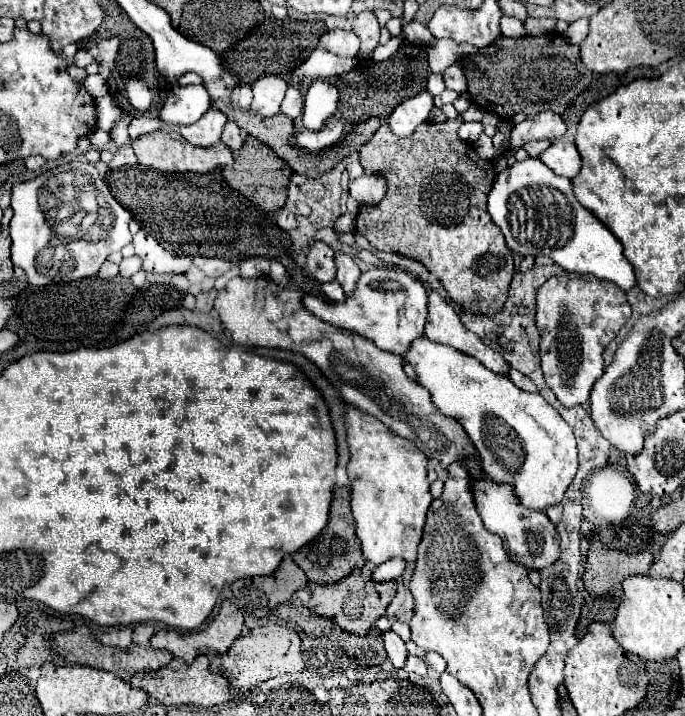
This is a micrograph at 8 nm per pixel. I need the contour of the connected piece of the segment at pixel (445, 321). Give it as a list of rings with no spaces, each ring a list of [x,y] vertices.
[[[413,275],[413,277],[417,277],[417,281],[421,281],[423,285],[425,285],[425,289],[427,289],[427,295],[429,295],[429,315],[427,315],[427,323],[425,323],[425,337],[427,339],[431,339],[431,341],[437,341],[437,343],[443,343],[443,345],[451,345],[451,347],[455,347],[457,351],[461,351],[461,353],[467,353],[467,355],[471,355],[471,357],[475,357],[477,361],[481,361],[487,369],[491,369],[493,373],[499,373],[499,375],[507,375],[507,371],[509,371],[509,365],[505,363],[505,359],[499,355],[499,353],[495,353],[491,347],[487,347],[475,333],[471,333],[469,329],[465,329],[465,325],[461,323],[461,319],[459,319],[459,315],[457,315],[457,311],[423,279],[423,277],[419,277],[419,275]]]

